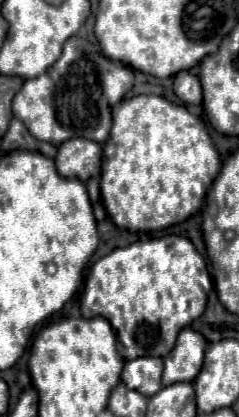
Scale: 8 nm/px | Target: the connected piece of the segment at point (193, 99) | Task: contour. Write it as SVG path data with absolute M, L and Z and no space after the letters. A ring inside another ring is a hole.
M178 72L174 78L174 94L184 104L202 104L202 88L198 76L190 72Z

